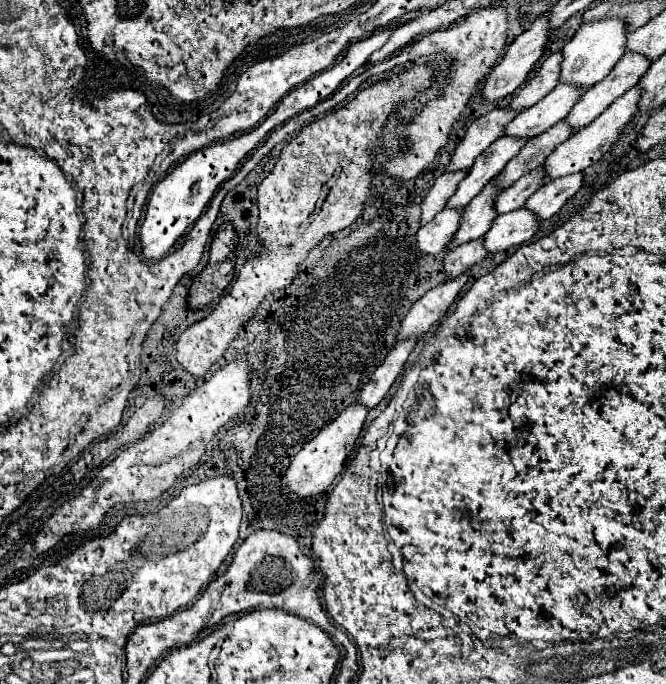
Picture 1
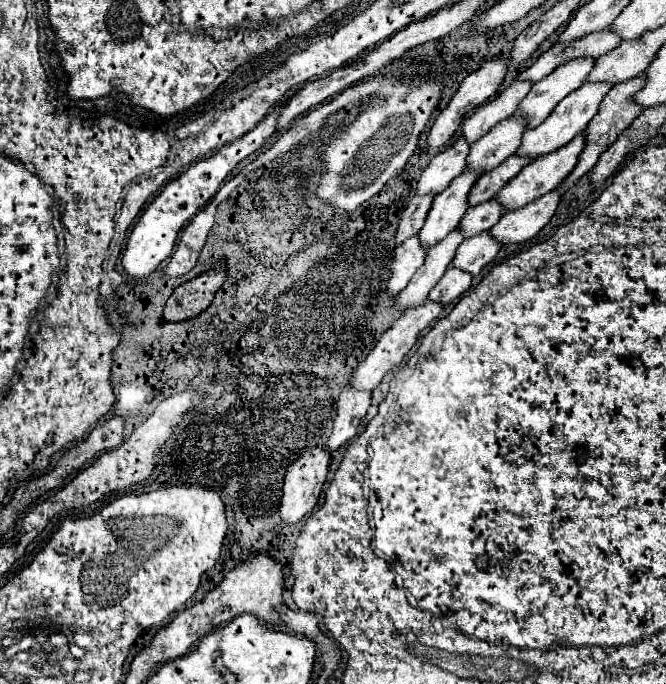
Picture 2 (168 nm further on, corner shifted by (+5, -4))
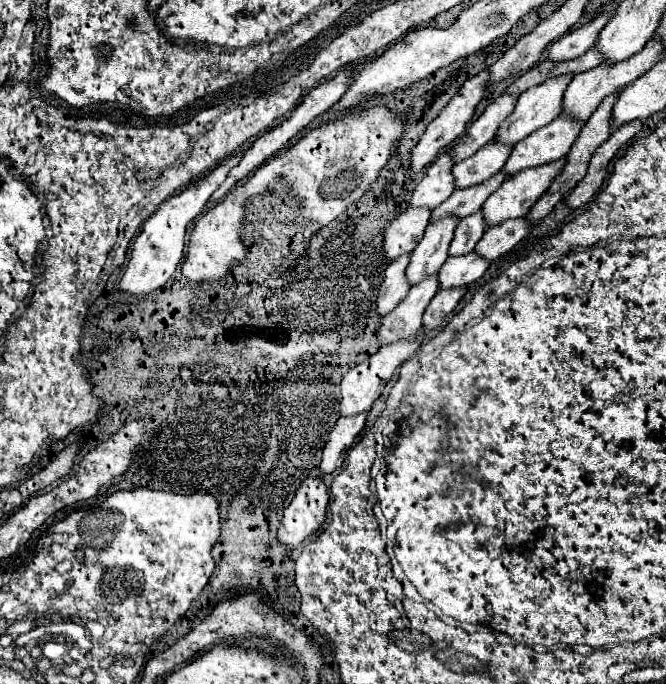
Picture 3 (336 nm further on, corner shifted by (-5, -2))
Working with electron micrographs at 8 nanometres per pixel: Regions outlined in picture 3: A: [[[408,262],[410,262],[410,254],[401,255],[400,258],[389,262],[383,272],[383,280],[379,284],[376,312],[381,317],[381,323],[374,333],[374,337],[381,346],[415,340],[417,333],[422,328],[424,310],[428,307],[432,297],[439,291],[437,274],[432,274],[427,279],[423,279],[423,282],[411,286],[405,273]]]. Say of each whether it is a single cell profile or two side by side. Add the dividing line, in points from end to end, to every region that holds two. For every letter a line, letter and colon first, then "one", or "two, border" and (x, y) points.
A: two, border (411, 286), (401, 300), (381, 318)

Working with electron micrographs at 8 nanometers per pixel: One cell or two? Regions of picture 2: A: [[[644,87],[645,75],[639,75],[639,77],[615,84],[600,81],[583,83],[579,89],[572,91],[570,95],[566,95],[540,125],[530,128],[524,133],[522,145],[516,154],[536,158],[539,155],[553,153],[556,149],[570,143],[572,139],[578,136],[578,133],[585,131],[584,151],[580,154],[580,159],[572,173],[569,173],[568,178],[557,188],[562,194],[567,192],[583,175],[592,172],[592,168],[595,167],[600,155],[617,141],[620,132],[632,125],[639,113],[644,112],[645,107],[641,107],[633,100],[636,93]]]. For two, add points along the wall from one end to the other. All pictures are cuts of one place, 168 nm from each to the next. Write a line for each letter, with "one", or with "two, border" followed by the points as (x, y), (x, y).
A: two, border (613, 84), (603, 96), (598, 110), (585, 126), (585, 130)

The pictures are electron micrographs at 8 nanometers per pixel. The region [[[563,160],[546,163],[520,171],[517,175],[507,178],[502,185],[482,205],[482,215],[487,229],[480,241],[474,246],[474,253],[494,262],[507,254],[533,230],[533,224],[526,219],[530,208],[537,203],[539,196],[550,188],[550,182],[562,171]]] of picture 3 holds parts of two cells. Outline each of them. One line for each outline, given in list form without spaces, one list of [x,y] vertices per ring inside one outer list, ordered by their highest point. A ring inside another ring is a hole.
[[[563,160],[553,161],[553,163],[520,171],[517,175],[507,178],[482,205],[482,215],[487,228],[496,227],[510,219],[526,218],[530,208],[537,203],[539,196],[550,188],[550,182],[556,178],[559,171],[562,171],[562,166]]]
[[[526,218],[503,221],[496,227],[489,227],[484,231],[480,241],[474,246],[474,253],[484,259],[494,262],[507,254],[533,230],[533,224]]]

